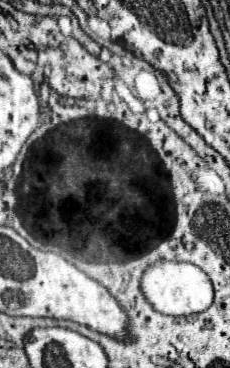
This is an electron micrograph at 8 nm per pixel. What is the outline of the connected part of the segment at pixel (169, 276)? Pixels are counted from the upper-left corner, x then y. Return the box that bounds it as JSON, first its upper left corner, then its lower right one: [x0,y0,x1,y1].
[141,260,213,316]

